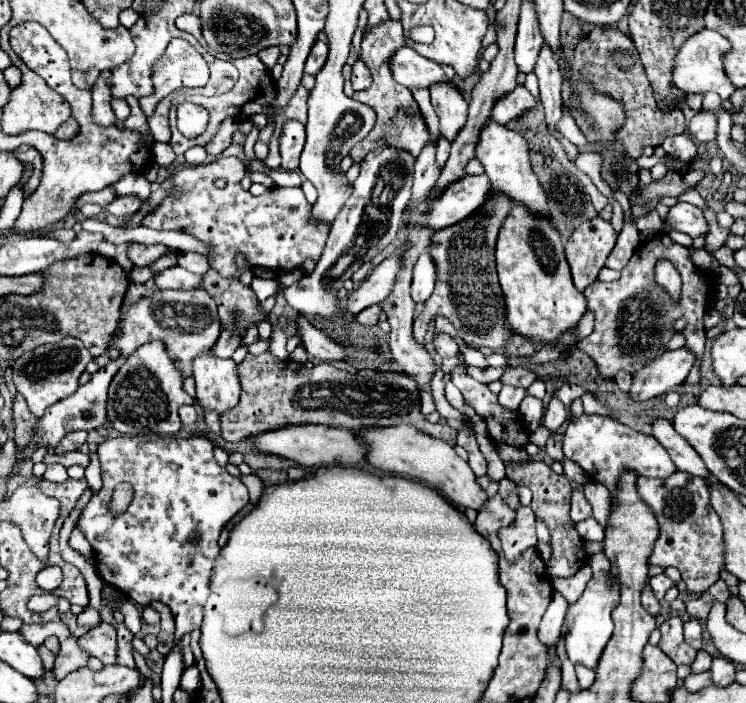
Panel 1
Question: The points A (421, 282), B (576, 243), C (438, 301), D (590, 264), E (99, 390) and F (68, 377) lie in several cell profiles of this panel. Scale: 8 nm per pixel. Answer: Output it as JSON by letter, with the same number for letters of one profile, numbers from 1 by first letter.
{"A":1,"B":2,"C":3,"D":2,"E":4,"F":5}

